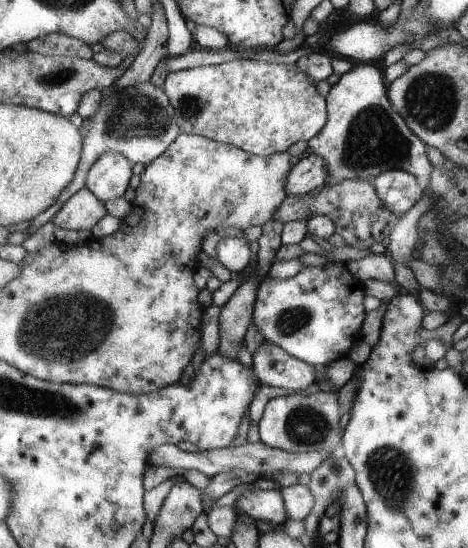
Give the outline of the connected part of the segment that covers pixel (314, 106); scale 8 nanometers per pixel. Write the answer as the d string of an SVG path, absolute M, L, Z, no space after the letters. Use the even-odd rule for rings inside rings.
M237 59L211 66L186 68L164 74L160 89L169 98L180 131L228 144L255 156L268 157L283 152L296 141L308 141L328 121L325 98L318 95L316 82L306 77L296 64L273 64L259 60Z

